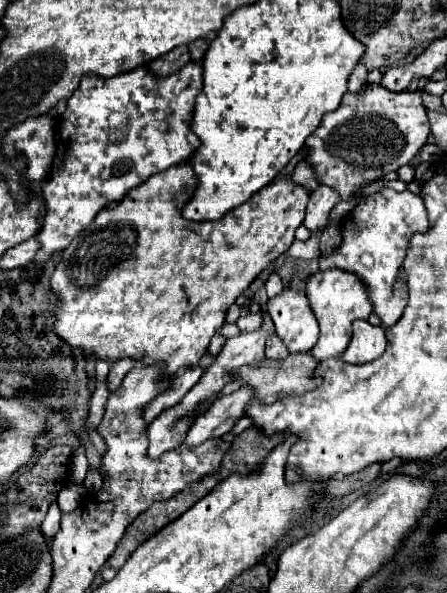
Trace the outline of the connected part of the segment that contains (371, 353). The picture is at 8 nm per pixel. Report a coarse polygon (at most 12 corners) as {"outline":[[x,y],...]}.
{"outline":[[354,320],[350,346],[340,356],[366,364],[386,350],[382,326]]}

